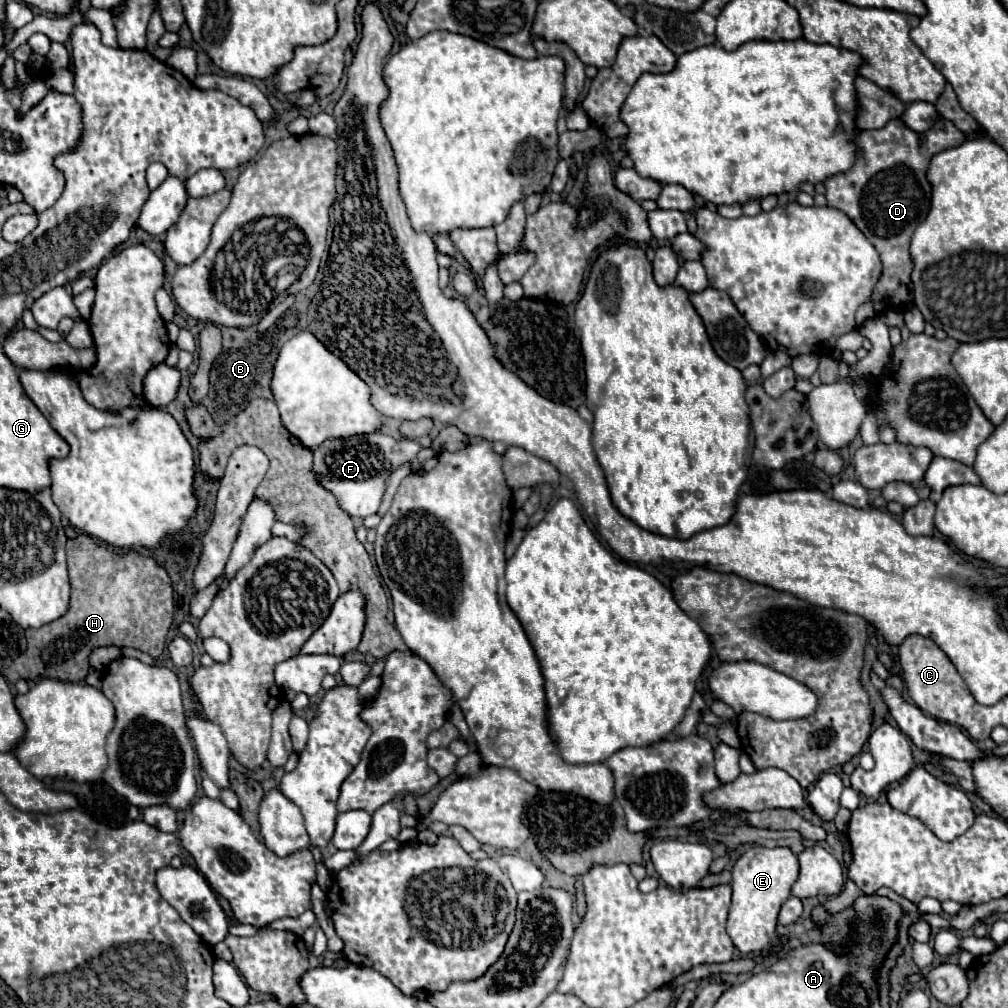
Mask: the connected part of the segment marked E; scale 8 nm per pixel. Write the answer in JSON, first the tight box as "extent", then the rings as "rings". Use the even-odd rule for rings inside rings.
{"extent":[728,846,798,952],"rings":[[[752,846],[732,868],[732,906],[728,916],[728,934],[740,952],[762,952],[776,934],[780,906],[788,900],[790,888],[798,878],[798,856],[788,846],[764,848]]]}

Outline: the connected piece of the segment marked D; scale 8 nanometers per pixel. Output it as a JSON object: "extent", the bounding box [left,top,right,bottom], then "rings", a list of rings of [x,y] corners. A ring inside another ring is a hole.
{"extent":[826,118,968,326],"rings":[[[940,118],[928,132],[918,134],[914,130],[910,130],[902,120],[892,120],[888,122],[888,126],[880,128],[880,130],[864,130],[856,136],[856,144],[862,152],[862,156],[856,160],[856,164],[846,172],[846,174],[836,174],[832,178],[828,178],[826,184],[826,200],[828,206],[838,208],[842,212],[848,214],[848,218],[862,230],[862,234],[874,244],[874,248],[878,250],[882,264],[884,264],[884,272],[872,292],[872,300],[864,306],[858,308],[856,312],[856,322],[858,326],[868,320],[868,318],[878,318],[888,310],[900,310],[906,312],[908,308],[912,308],[914,300],[912,300],[912,268],[914,268],[914,260],[910,256],[910,236],[912,232],[926,220],[928,210],[930,210],[930,198],[932,198],[932,186],[928,182],[928,166],[934,154],[952,148],[952,146],[960,146],[964,144],[968,138],[964,132],[956,130],[956,126],[944,118]],[[898,162],[906,166],[906,170],[898,170]]]}

